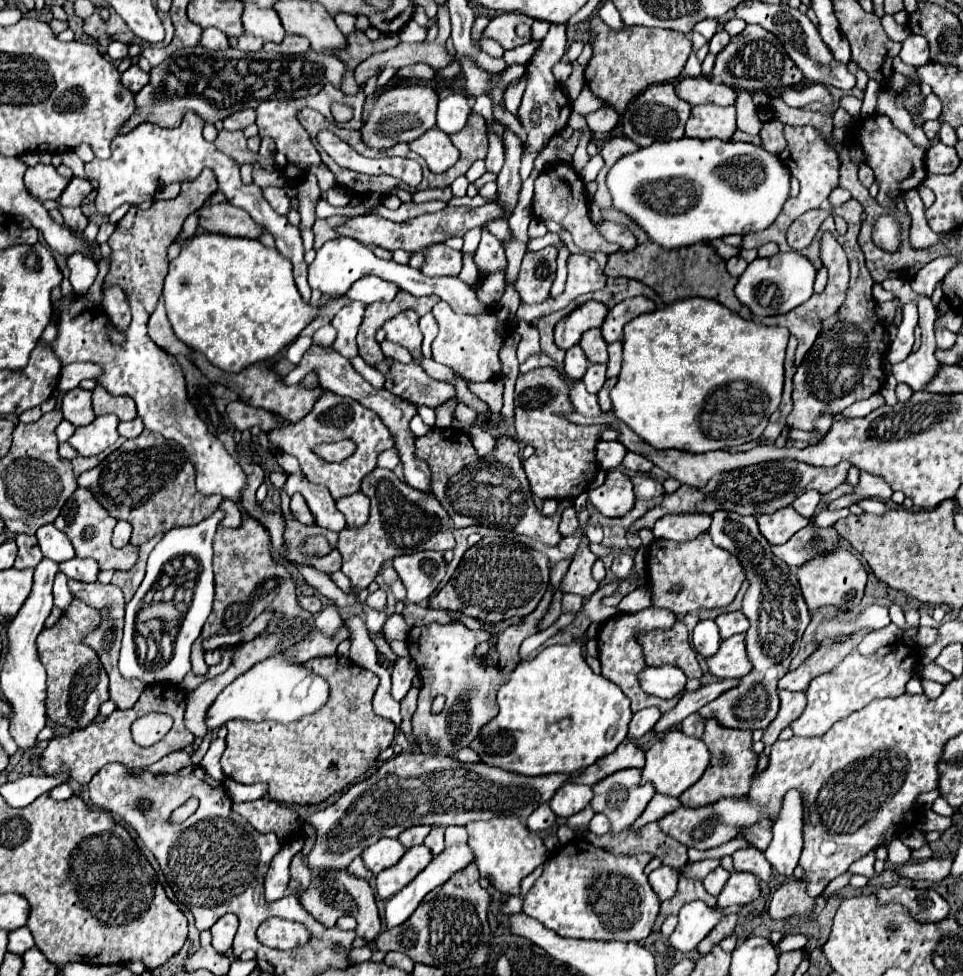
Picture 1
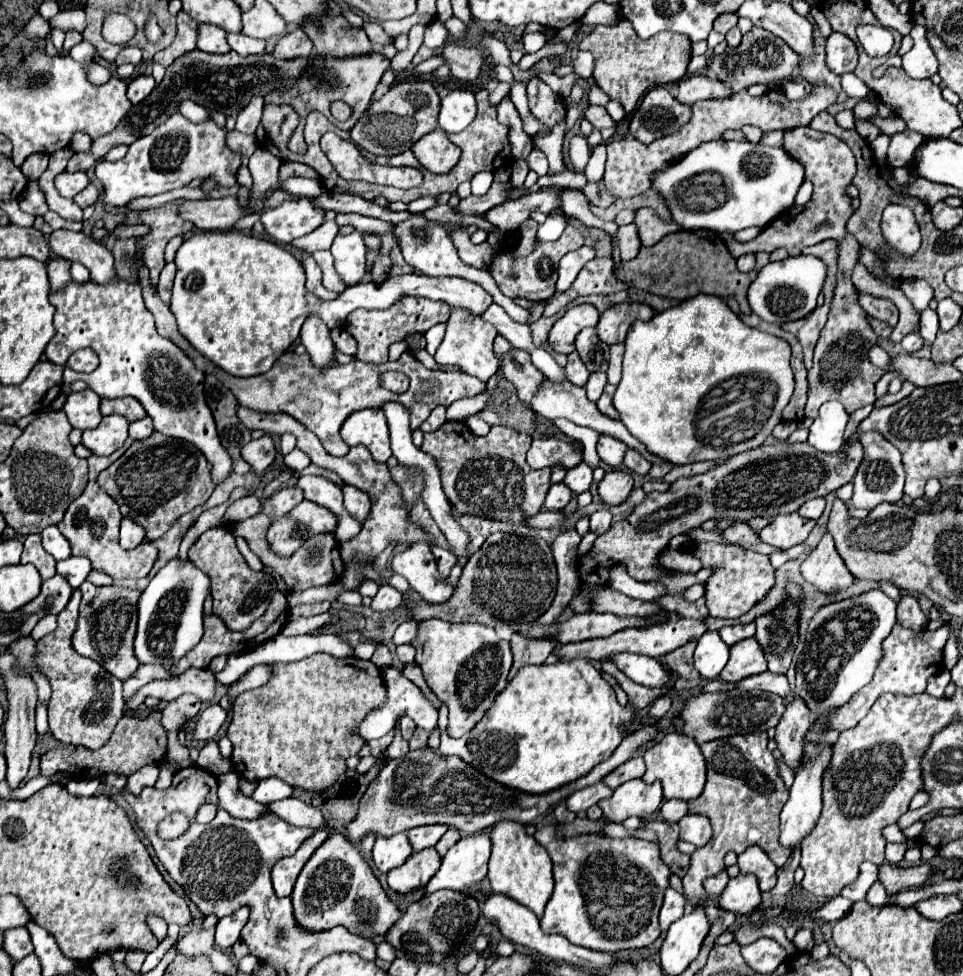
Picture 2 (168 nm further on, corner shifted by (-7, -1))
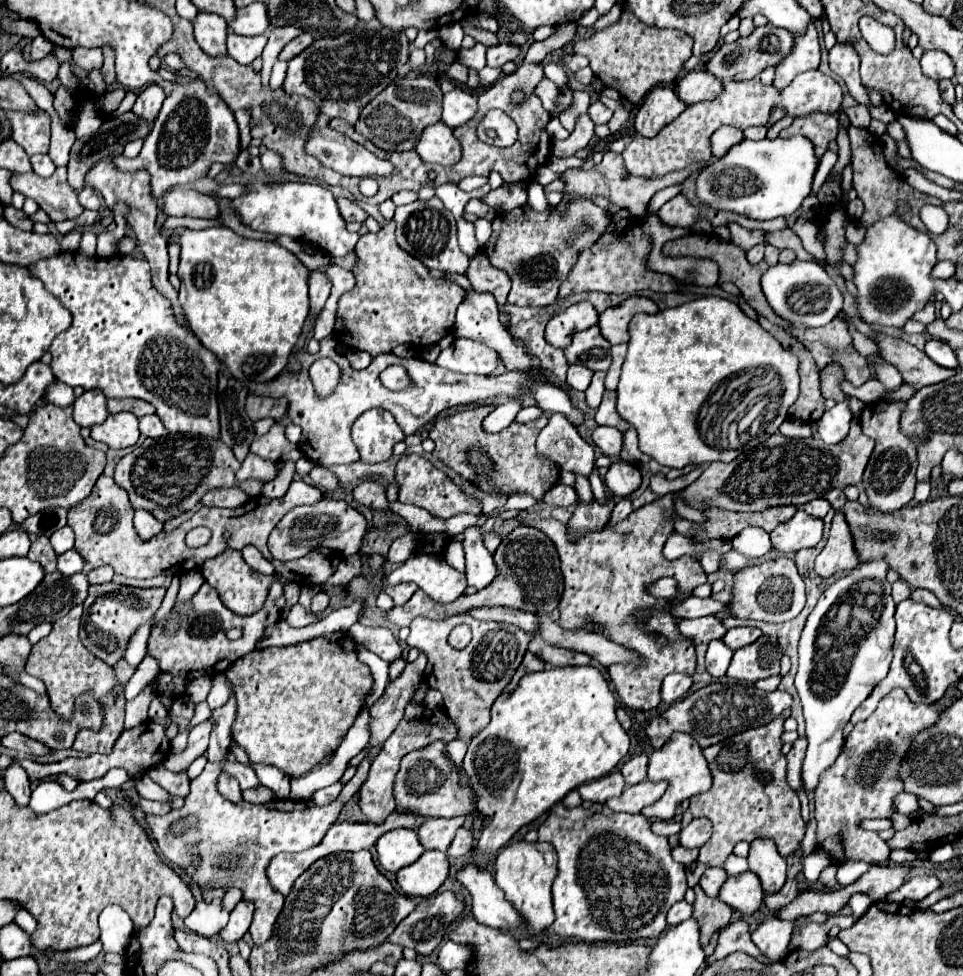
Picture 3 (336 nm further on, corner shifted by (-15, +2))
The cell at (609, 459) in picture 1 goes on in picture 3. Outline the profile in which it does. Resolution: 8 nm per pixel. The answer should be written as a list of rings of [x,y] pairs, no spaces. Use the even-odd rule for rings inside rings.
[[[596,427],[592,433],[594,445],[608,457],[616,457],[622,445],[622,433],[612,427]]]

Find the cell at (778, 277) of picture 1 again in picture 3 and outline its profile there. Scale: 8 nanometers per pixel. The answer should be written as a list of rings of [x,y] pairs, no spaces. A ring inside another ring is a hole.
[[[794,261],[790,265],[774,265],[762,275],[762,291],[772,305],[772,309],[792,325],[800,327],[820,327],[840,317],[842,311],[842,291],[836,281],[826,273],[816,261]]]

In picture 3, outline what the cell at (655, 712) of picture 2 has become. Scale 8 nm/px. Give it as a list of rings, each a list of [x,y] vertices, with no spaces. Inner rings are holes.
[[[670,673],[666,679],[664,679],[664,685],[662,685],[662,701],[666,705],[672,705],[676,703],[678,699],[682,699],[688,689],[692,687],[692,677],[690,675],[682,675],[682,673]]]

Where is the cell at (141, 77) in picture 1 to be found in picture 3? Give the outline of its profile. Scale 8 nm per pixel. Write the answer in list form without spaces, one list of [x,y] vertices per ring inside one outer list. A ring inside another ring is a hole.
[[[148,85],[146,89],[142,89],[142,91],[138,93],[138,99],[136,99],[132,111],[134,111],[140,119],[144,119],[148,125],[152,125],[154,119],[156,119],[156,115],[158,115],[158,111],[160,111],[160,107],[162,107],[162,101],[164,101],[164,99],[166,99],[166,93],[164,93],[162,87],[158,87],[158,85]]]

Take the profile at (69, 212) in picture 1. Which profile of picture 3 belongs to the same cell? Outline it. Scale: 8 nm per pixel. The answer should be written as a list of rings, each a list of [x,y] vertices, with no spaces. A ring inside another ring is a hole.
[[[56,167],[54,175],[46,179],[36,173],[12,173],[10,185],[24,197],[34,199],[38,207],[46,211],[52,223],[74,219],[82,213],[82,207],[76,199],[78,193],[66,181],[66,167]]]

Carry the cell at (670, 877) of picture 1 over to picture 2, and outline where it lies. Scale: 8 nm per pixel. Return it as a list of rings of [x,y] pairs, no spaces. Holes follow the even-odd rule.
[[[666,888],[666,896],[664,896],[664,904],[660,910],[660,928],[662,934],[668,930],[668,926],[672,922],[676,922],[682,914],[684,914],[684,896],[680,892],[676,892],[674,888]]]

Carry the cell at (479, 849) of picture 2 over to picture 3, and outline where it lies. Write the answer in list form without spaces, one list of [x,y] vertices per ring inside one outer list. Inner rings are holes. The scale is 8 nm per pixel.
[[[554,667],[524,675],[512,693],[504,693],[494,701],[488,727],[468,743],[464,757],[464,773],[476,795],[476,811],[484,815],[488,823],[480,833],[476,851],[498,853],[520,827],[536,821],[552,805],[562,801],[568,791],[610,773],[628,753],[628,747],[628,733],[616,719],[616,695],[598,669]]]

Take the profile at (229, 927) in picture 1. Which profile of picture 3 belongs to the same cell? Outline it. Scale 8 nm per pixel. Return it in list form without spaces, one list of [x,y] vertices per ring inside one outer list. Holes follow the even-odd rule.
[[[240,901],[234,911],[230,913],[230,921],[228,925],[220,931],[220,937],[226,943],[236,943],[238,939],[244,937],[244,933],[248,931],[250,923],[252,923],[252,915],[254,915],[254,903],[252,901]]]

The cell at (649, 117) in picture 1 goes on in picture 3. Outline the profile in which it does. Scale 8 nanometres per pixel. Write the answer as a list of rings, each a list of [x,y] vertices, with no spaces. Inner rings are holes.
[[[656,87],[652,89],[644,103],[638,109],[634,119],[634,129],[644,137],[656,137],[664,125],[674,121],[686,105],[676,97],[670,87]]]

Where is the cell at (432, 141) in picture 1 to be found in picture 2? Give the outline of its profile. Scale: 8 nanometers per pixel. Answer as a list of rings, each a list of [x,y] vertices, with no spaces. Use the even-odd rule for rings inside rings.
[[[436,128],[428,136],[422,136],[412,146],[412,152],[420,160],[420,164],[434,174],[446,174],[448,170],[452,170],[462,154],[442,128]]]

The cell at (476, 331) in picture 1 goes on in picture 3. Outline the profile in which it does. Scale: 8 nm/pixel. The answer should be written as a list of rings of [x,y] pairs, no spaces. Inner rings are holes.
[[[454,339],[454,343],[438,355],[436,365],[458,373],[490,375],[498,361],[498,353],[486,345],[472,339]]]

